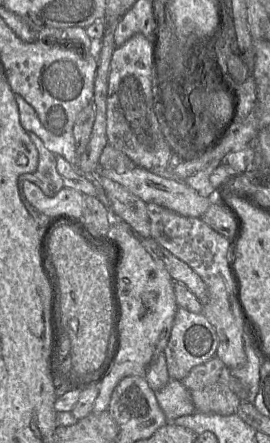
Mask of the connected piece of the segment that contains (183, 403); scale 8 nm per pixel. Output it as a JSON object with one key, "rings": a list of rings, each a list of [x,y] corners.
{"rings":[[[170,379],[155,397],[168,421],[196,411],[189,390],[179,380]]]}

